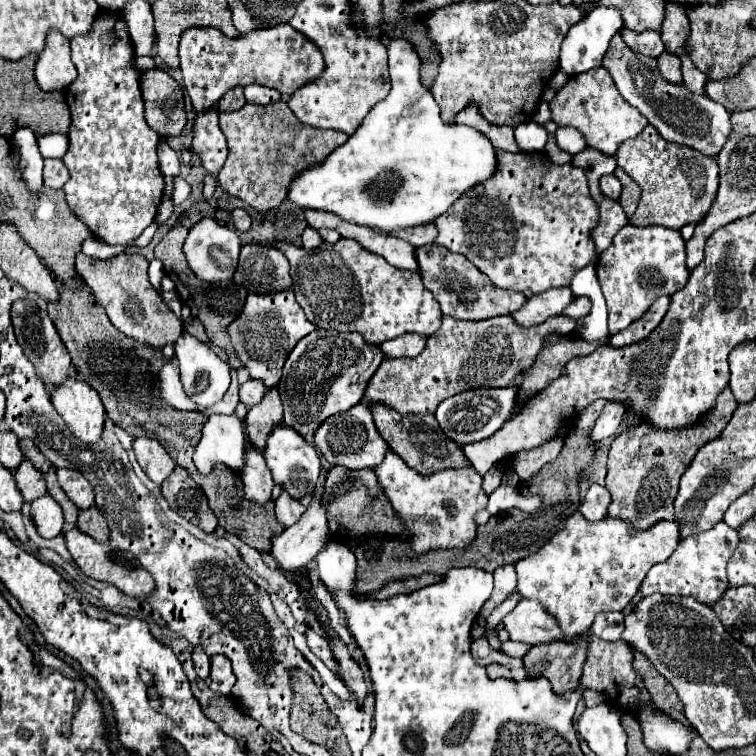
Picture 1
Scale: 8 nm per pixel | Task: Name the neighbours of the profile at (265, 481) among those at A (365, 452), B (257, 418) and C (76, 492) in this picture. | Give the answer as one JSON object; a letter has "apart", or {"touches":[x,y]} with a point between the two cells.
{"A":"apart","B":{"touches":[255,449]},"C":"apart"}

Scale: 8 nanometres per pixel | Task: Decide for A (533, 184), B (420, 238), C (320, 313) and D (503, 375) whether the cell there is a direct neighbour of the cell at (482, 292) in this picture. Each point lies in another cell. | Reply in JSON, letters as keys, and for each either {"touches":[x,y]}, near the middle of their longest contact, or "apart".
{"A":{"touches":[481,270]},"B":{"touches":[425,244]},"C":{"touches":[431,293]},"D":{"touches":[474,320]}}

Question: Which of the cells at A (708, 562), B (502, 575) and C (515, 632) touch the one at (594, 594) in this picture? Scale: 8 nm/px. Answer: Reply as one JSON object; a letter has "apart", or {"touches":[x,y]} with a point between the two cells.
{"A":{"touches":[655,564]},"B":{"touches":[516,577]},"C":{"touches":[548,613]}}

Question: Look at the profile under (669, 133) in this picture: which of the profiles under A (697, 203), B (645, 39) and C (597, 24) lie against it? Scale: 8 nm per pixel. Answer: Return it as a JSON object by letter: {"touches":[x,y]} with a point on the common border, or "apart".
{"A":{"touches":[680,143]},"B":{"touches":[634,50]},"C":{"touches":[608,46]}}

